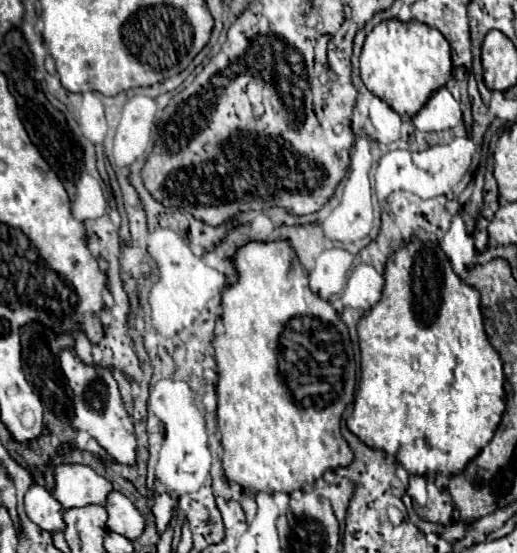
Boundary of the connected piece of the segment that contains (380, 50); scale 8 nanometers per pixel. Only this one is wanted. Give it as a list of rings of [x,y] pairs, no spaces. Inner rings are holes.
[[[385,20],[375,26],[363,44],[361,80],[365,88],[389,104],[403,120],[413,118],[433,92],[443,88],[451,78],[451,48],[441,32],[419,22]]]

